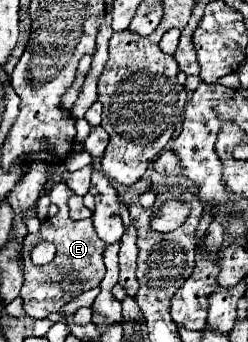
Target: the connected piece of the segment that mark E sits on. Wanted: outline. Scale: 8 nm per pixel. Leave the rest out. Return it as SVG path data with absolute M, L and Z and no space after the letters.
M64 183L54 185L54 189L50 191L50 201L54 205L58 205L58 213L52 219L46 219L40 227L38 237L44 241L50 241L56 245L56 257L52 263L48 265L34 265L30 261L30 247L28 247L28 239L24 243L24 285L20 291L22 297L22 305L28 317L32 319L44 319L50 313L58 313L62 305L66 305L70 299L74 299L76 295L94 289L100 285L100 281L104 279L104 263L102 263L102 251L104 245L92 225L92 219L84 219L84 221L72 221L68 215L68 197L72 193L66 189Z

